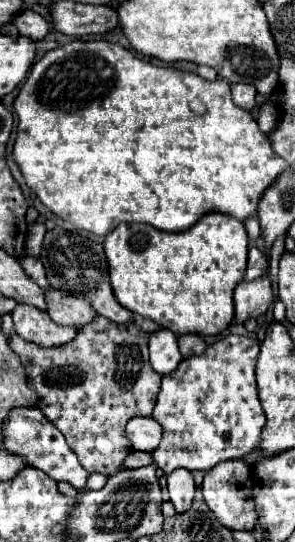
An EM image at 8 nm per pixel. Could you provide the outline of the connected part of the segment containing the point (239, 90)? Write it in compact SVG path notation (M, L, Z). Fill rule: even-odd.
M231 84L231 94L233 94L233 102L239 106L239 108L245 108L245 110L251 110L255 106L255 86L251 84Z

